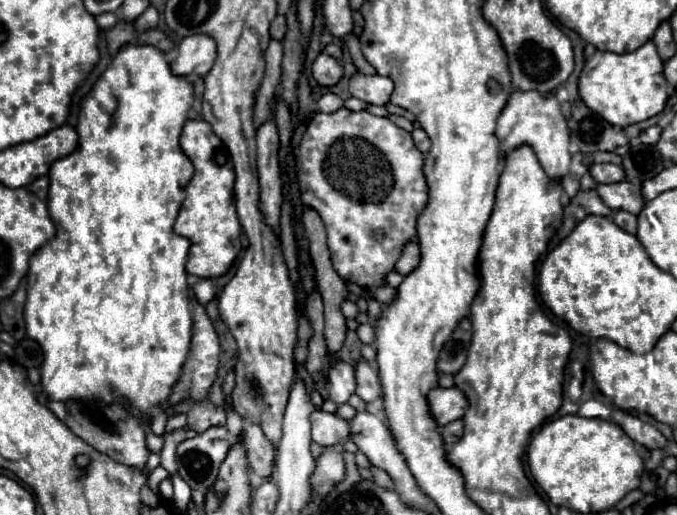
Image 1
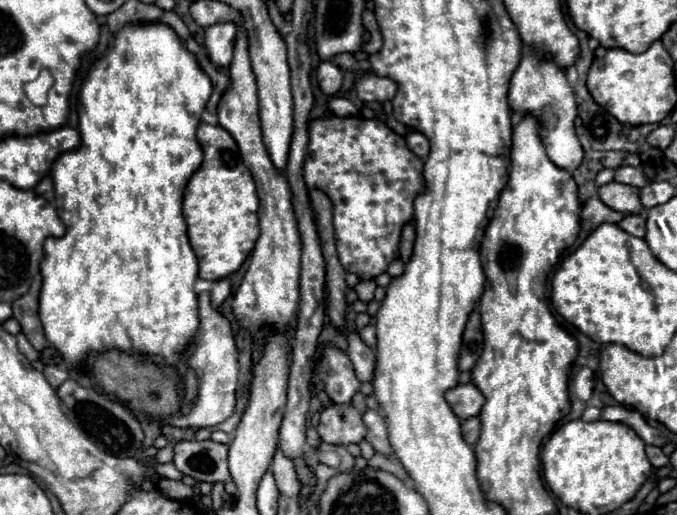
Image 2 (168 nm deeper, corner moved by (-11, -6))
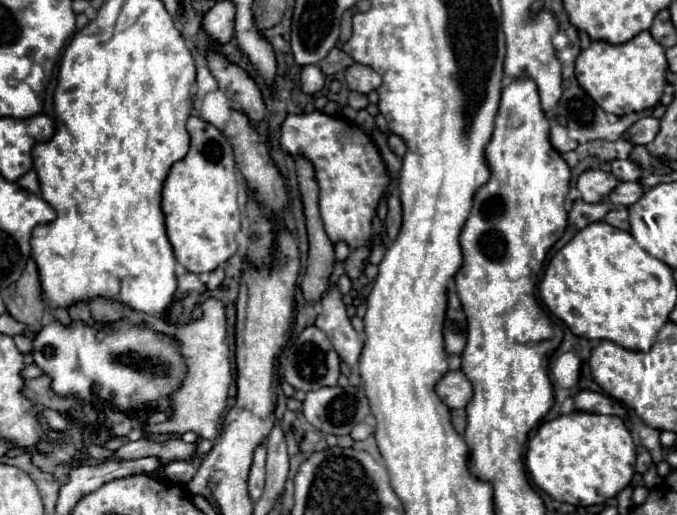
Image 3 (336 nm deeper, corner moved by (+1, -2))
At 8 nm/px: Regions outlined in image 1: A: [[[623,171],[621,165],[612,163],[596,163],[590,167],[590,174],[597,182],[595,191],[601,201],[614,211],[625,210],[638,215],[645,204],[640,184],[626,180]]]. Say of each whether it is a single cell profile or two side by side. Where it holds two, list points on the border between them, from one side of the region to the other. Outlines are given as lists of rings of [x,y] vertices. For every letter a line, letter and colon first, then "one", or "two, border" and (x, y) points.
A: two, border (625, 179), (612, 183), (597, 184)

